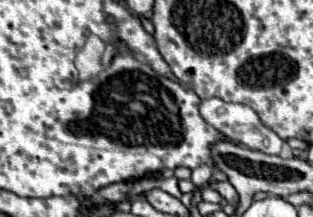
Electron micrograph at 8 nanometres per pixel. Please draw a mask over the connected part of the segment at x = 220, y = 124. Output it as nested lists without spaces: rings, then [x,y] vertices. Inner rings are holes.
[[[206,99],[200,103],[200,115],[234,143],[268,155],[280,155],[284,141],[272,129],[266,129],[258,121],[258,115],[246,105]]]

